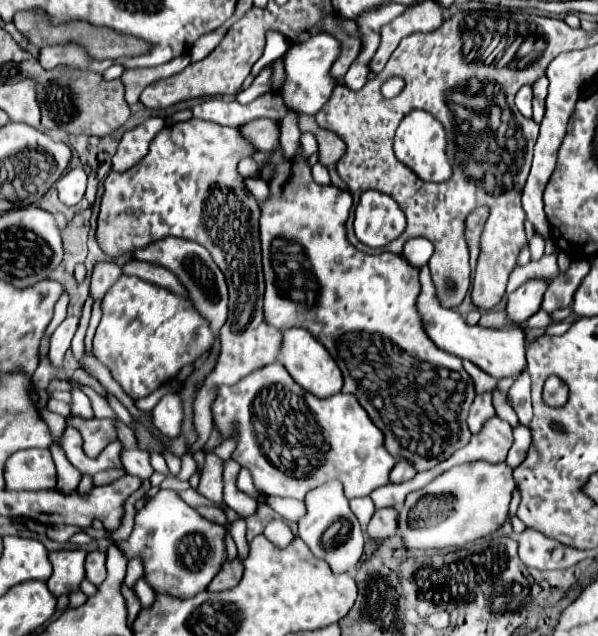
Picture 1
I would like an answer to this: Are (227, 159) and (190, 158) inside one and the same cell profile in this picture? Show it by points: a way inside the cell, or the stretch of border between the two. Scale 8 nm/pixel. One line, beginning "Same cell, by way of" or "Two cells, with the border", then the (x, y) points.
Same cell, by way of (217, 163)

